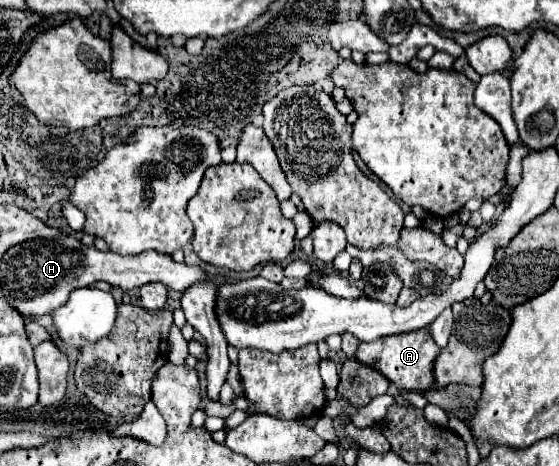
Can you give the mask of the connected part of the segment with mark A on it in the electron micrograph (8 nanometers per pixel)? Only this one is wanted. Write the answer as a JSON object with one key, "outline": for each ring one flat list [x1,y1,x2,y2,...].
{"outline":[[426,328,422,332,408,332,406,336,384,336,382,340,374,342,362,342,354,354,354,358,360,364,366,364,380,374,384,374,390,384,394,384,398,390,410,390,410,392,426,392,434,386,432,378,432,364,438,356,440,348,430,340,430,334]]}

